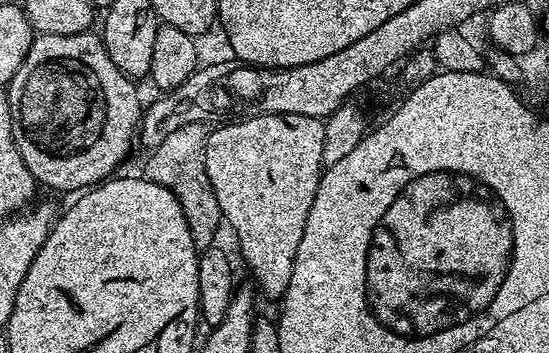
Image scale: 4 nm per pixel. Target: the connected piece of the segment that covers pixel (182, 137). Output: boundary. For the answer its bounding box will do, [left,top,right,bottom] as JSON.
[145,124,223,250]

